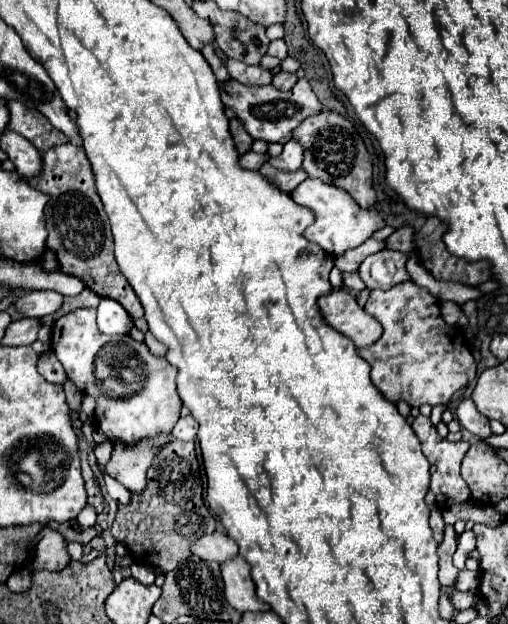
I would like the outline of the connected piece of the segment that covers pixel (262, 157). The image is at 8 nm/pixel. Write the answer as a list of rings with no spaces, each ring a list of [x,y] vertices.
[[[246,152],[240,156],[240,164],[242,168],[248,168],[248,170],[260,170],[262,164],[266,164],[270,160],[268,154],[256,154],[256,152]]]

